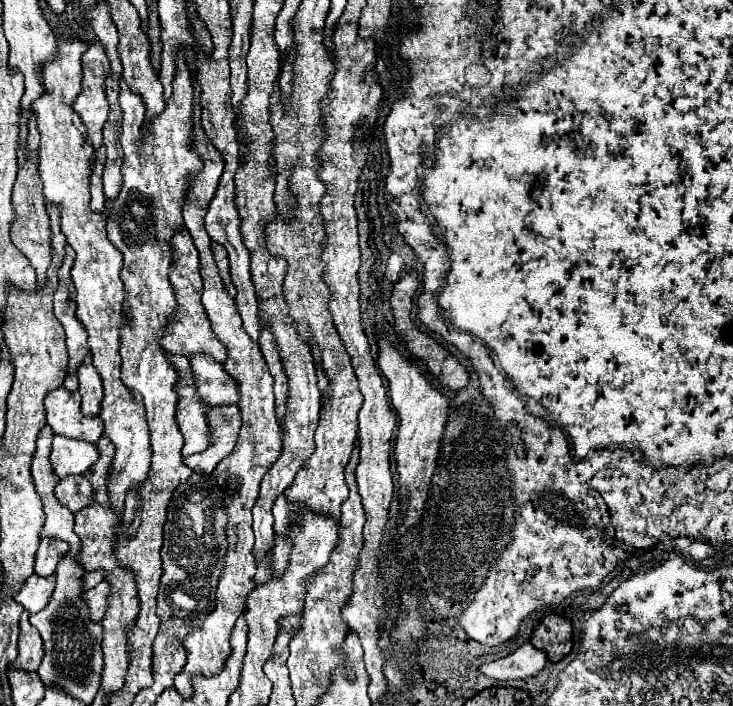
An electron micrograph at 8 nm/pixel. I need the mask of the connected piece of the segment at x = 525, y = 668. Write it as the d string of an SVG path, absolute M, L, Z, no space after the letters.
M523 644L513 654L487 662L479 670L481 674L495 680L515 680L537 676L545 668L545 664L547 664L545 652L533 648L531 644Z

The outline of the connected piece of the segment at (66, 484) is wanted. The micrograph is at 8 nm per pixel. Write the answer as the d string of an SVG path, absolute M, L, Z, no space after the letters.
M67 476L55 486L55 498L71 512L77 512L93 504L93 488L83 476Z

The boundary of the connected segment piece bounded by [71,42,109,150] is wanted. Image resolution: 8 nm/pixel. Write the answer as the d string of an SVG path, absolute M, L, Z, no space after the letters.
M91 42L81 58L83 80L81 94L73 100L71 108L81 116L87 126L87 142L97 150L103 144L103 124L109 114L109 102L103 92L105 76L109 76L109 60L101 44Z

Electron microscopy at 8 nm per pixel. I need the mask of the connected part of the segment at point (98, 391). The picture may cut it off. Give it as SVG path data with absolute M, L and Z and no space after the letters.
M87 354L83 364L77 368L77 378L79 378L79 392L83 396L83 402L81 402L83 414L97 416L101 410L103 384L101 384L101 378L97 376L97 370L91 364L91 354Z

